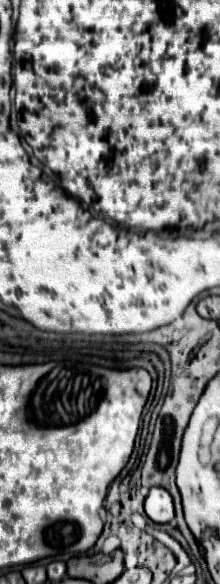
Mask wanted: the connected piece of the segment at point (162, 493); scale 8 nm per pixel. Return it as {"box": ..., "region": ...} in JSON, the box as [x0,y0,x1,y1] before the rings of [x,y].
{"box":[146,487,174,523],"region":[[[152,487],[146,497],[146,515],[154,523],[170,523],[174,519],[174,503],[166,489]]]}

